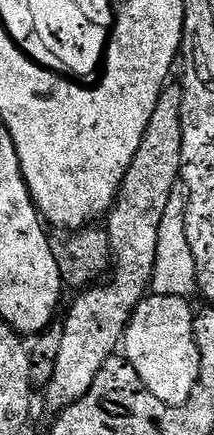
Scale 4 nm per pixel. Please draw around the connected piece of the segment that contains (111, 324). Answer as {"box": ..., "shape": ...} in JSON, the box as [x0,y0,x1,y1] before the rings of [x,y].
{"box":[46,84,181,412],"shape":[[[174,84],[167,85],[162,95],[156,100],[156,108],[152,108],[152,116],[148,120],[148,128],[144,128],[144,136],[140,140],[140,148],[136,148],[136,156],[132,156],[132,164],[128,164],[124,180],[120,184],[117,196],[110,213],[104,218],[104,231],[110,242],[110,256],[112,269],[109,271],[110,282],[91,285],[83,289],[78,299],[70,306],[66,314],[66,323],[62,326],[62,339],[58,342],[58,355],[54,358],[54,375],[46,386],[46,406],[53,412],[66,410],[76,404],[92,388],[100,368],[109,358],[115,357],[120,339],[126,333],[126,325],[130,322],[130,315],[134,307],[147,297],[152,286],[154,269],[156,268],[156,252],[158,251],[158,229],[164,220],[166,205],[172,201],[170,194],[174,185],[179,185],[181,170],[181,92]]]}

